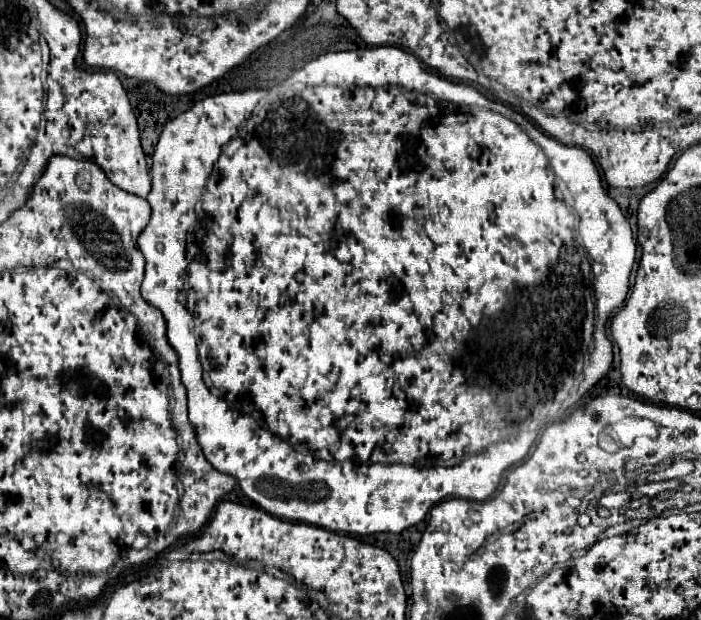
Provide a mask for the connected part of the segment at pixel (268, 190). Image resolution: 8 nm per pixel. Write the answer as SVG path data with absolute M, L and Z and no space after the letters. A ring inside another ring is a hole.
M377 46L377 47L372 47L372 48L361 48L361 50L349 50L349 51L336 51L336 52L329 52L329 54L323 54L323 56L319 56L319 58L315 58L315 60L313 60L313 62L309 62L309 64L305 64L305 66L303 66L303 68L301 68L301 70L299 70L299 72L297 72L297 74L295 74L295 76L293 76L293 78L289 78L289 80L287 80L287 82L285 82L285 84L283 84L283 86L277 86L277 88L273 88L273 90L260 90L260 89L249 89L249 90L245 90L245 91L236 91L236 92L229 92L229 94L217 94L217 96L209 96L209 98L205 98L205 100L201 100L201 102L197 102L197 104L193 104L193 106L191 106L191 108L189 108L189 110L187 110L187 112L183 112L183 114L179 114L179 116L177 116L177 118L175 118L175 120L171 120L171 122L167 122L167 124L165 124L165 128L163 128L163 132L161 132L161 136L159 136L159 142L157 142L157 146L155 146L155 154L153 154L153 166L151 166L151 182L153 182L153 186L151 186L151 192L149 192L149 196L147 196L147 202L149 202L149 204L151 204L151 208L153 208L153 214L151 214L151 220L149 220L149 224L147 224L147 226L145 226L145 230L143 230L143 232L141 232L141 234L139 234L139 248L141 248L141 252L143 252L143 256L145 256L145 260L147 260L147 266L145 266L145 280L143 280L143 284L141 284L141 296L143 296L143 298L145 298L145 300L147 300L147 302L149 302L149 304L153 304L153 306L157 306L157 308L159 308L159 310L161 310L161 312L163 312L163 316L165 316L165 322L167 322L167 338L169 338L169 344L171 344L171 346L173 346L173 348L175 348L175 352L177 352L177 354L179 354L179 370L181 370L181 380L183 380L183 384L185 384L185 388L187 388L187 396L189 396L189 420L191 420L191 424L193 424L193 426L195 426L195 430L197 430L197 440L199 440L199 444L201 444L201 448L203 448L203 454L205 454L205 458L207 458L207 460L209 460L209 464L211 464L211 466L213 466L213 468L215 468L215 470L219 470L219 472L225 472L225 474L231 474L231 476L235 476L235 478L237 478L237 482L239 482L239 486L241 486L241 490L243 490L243 492L245 492L245 494L247 494L247 496L249 496L249 498L251 498L251 500L253 500L253 502L257 502L257 504L259 504L259 506L261 506L261 508L263 508L263 510L265 510L265 512L269 512L269 514L273 514L273 516L279 516L279 518L285 518L285 520L293 520L293 522L305 522L305 524L313 524L313 526L321 526L321 528L327 528L327 530L331 530L331 532L337 532L337 533L342 533L342 534L345 534L345 532L347 532L347 535L354 535L354 536L363 536L363 535L368 535L368 534L375 534L375 532L395 532L395 534L397 534L397 532L403 532L403 530L405 530L405 528L409 528L409 526L415 526L415 524L417 524L417 522L421 522L421 520L423 520L423 518L425 518L425 516L427 516L427 512L429 512L429 510L431 510L431 508L433 508L433 504L437 504L437 502L441 502L441 500L445 500L445 498L465 498L465 500L487 500L487 498L489 498L489 496L491 496L491 494L493 494L493 492L495 492L495 488L497 488L497 484L499 484L499 480L501 480L501 474L503 474L503 472L505 472L505 470L507 470L507 468L509 468L509 466L513 466L513 464L519 464L519 462L521 462L521 460L523 460L523 458L525 458L525 456L527 456L527 452L529 452L529 448L531 448L531 444L533 444L533 442L535 442L535 440L536 440L536 438L538 438L538 436L539 436L539 433L540 433L540 432L541 432L541 431L542 431L542 429L544 429L544 428L545 428L545 427L546 427L546 426L547 426L547 425L548 425L548 424L550 424L550 423L553 423L553 422L556 422L556 421L560 421L560 420L562 420L562 419L563 419L563 418L564 418L564 416L565 416L565 414L566 414L566 413L567 413L567 410L568 410L568 409L570 409L570 408L572 408L572 407L574 407L574 406L575 406L575 404L576 404L576 403L577 403L577 402L578 402L578 401L579 401L579 400L580 400L580 399L581 399L581 398L582 398L582 396L583 396L583 395L584 395L584 394L586 394L586 393L587 393L587 392L588 392L588 391L589 391L589 390L590 390L590 389L591 389L591 388L592 388L592 387L594 387L594 386L595 386L595 385L596 385L596 384L597 384L597 383L598 383L598 381L599 381L599 380L601 380L601 379L602 379L602 378L603 378L603 377L604 377L604 376L605 376L605 375L606 375L606 374L607 374L607 372L608 372L608 370L609 370L609 368L611 368L611 360L613 360L613 354L611 354L611 340L609 340L609 338L607 338L607 334L605 334L605 324L607 324L607 320L609 320L609 318L611 318L611 314L613 314L613 312L615 312L615 310L617 310L617 308L619 308L619 306L621 306L621 304L623 304L623 300L625 300L625 296L627 296L627 292L629 292L629 276L631 276L631 268L633 268L633 262L635 262L635 248L637 248L637 246L635 246L635 240L633 240L633 232L631 232L631 226L629 226L629 222L627 222L627 218L625 218L625 216L623 216L623 212L621 212L621 208L619 208L619 206L617 206L617 202L615 202L615 200L613 200L613 198L611 198L611 196L609 196L609 194L607 194L607 190L605 190L605 188L603 188L603 184L601 184L601 176L599 176L599 172L597 172L597 168L595 168L595 164L593 164L593 160L591 160L591 156L589 156L589 154L587 154L587 152L585 152L585 150L583 150L583 148L577 148L577 146L567 146L567 144L563 144L563 142L559 142L559 140L555 140L555 138L551 138L551 136L549 136L549 135L547 135L547 134L545 134L545 133L544 133L544 132L543 132L543 131L541 131L541 130L540 130L540 129L539 129L539 128L538 128L538 127L537 127L537 126L536 126L536 125L534 125L534 124L533 124L533 123L532 123L532 122L531 122L531 121L530 121L530 120L528 120L528 119L527 119L527 117L525 117L525 116L524 116L524 115L522 115L522 114L521 114L521 113L519 113L519 112L518 112L518 111L516 111L516 112L517 112L517 113L515 113L515 112L513 112L513 111L514 111L514 110L515 110L515 109L513 109L513 108L509 108L509 106L505 106L505 104L499 104L499 102L495 102L495 100L489 100L489 98L487 98L487 96L485 96L485 94L483 94L483 92L479 92L479 90L477 90L477 88L475 88L475 86L471 86L471 84L465 84L465 82L453 82L453 80L447 80L447 78L443 78L443 76L439 76L439 74L437 74L437 72L433 72L433 70L427 70L427 68L425 68L425 66L423 66L423 64L421 64L421 60L419 60L419 58L417 58L417 56L415 56L415 54L413 54L413 52L407 52L407 50L401 50L401 48L395 48L395 46ZM487 106L499 106L499 112L491 112L491 110L487 110ZM199 200L201 200L201 210L203 210L203 218L201 218L201 220L199 220L199 222L195 222L195 218L197 218L197 216L195 216L195 204L197 204L197 202L199 202ZM187 272L189 272L189 284L191 284L191 288L189 288L189 292L187 292L187 296L189 296L189 302L187 302L187 306L189 306L189 312L191 312L191 314L189 314L189 312L187 312L187 306L186 306L186 280L185 280L185 279L187 279ZM513 288L529 288L529 290L525 290L525 294L521 294L521 302L513 302L513 310L505 310L505 306L509 306L509 302L510 302L510 299L511 299L511 293L512 293L512 291L513 291ZM585 326L589 326L589 344L587 344L587 342L585 342L585 336L583 336L583 334L585 334ZM585 357L586 357L586 358L587 358L587 359L589 359L589 364L587 364L587 366L586 366L586 368L584 368L584 369L583 369L583 367L584 367L584 360L585 360ZM199 358L201 358L201 360L203 360L203 362L207 362L207 370L209 370L209 378L211 378L211 382L213 382L213 386L215 386L215 388L217 388L217 390L219 390L219 394L221 394L221 396L223 396L223 400L221 400L221 398L217 398L217 396L213 396L213 394L211 394L211 390L209 390L209 388L207 388L207 386L205 386L205 382L203 382L203 376L201 376L201 374L203 374L203 368L201 368L201 362L200 362L200 360L199 360ZM465 454L473 454L473 456L469 456L469 458L465 458L465 460L463 460L463 462L461 462L461 464L457 464L457 465L455 465L455 466L449 466L449 467L442 467L442 466L438 466L438 465L432 465L432 466L430 466L430 467L429 467L429 466L428 466L428 467L425 467L425 466L420 466L420 465L417 465L417 466L416 466L416 465L410 465L410 466L405 466L405 464L417 464L417 462L421 462L421 460L449 460L449 458L461 458L461 456L465 456Z

